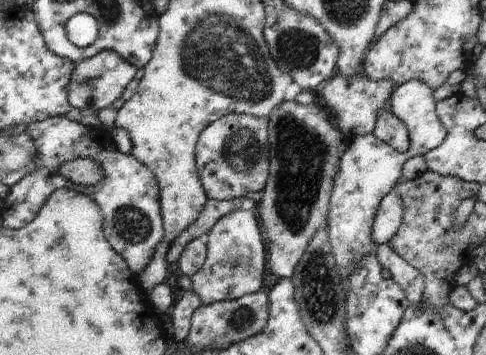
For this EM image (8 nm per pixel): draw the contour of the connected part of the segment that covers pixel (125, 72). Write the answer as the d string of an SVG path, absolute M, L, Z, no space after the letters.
M101 51L86 61L75 63L68 83L68 101L71 107L90 114L96 114L104 107L110 108L116 99L122 97L122 91L134 79L136 70L137 67L124 61L114 51Z

